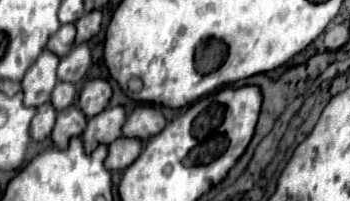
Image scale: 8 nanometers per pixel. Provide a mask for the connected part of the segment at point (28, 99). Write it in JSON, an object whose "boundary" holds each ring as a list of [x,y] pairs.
{"boundary":[[[44,50],[38,60],[28,68],[24,80],[22,80],[22,92],[26,106],[42,106],[44,102],[50,102],[50,94],[58,82],[56,78],[58,68],[58,56],[50,54],[50,50]]]}

